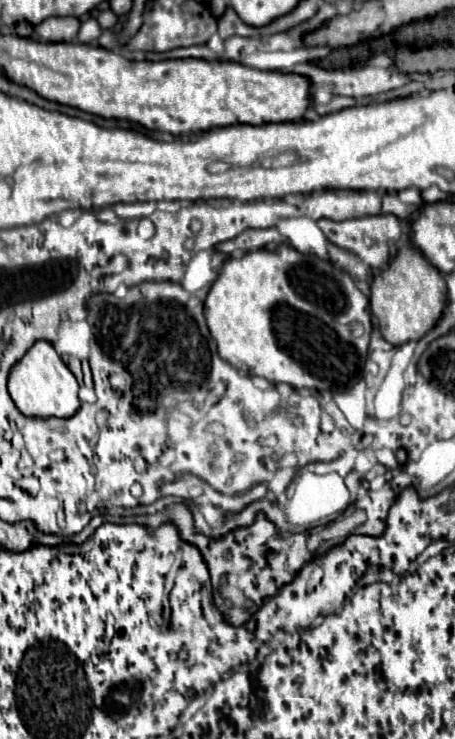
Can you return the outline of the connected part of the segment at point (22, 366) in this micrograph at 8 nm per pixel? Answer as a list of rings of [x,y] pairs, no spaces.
[[[37,340],[19,362],[13,364],[9,372],[9,394],[15,402],[15,406],[21,410],[25,416],[59,416],[59,418],[69,418],[75,414],[79,408],[79,398],[77,398],[79,384],[71,370],[63,364],[51,342],[47,340]]]

